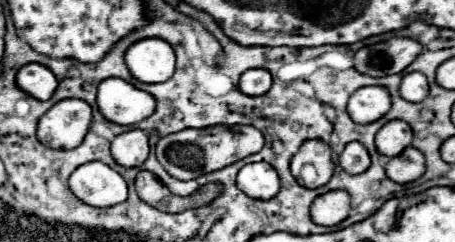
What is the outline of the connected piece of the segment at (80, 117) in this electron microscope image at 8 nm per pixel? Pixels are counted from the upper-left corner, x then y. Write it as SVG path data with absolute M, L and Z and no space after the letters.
M84 100L56 102L38 122L38 140L54 150L78 148L92 122L92 108Z

